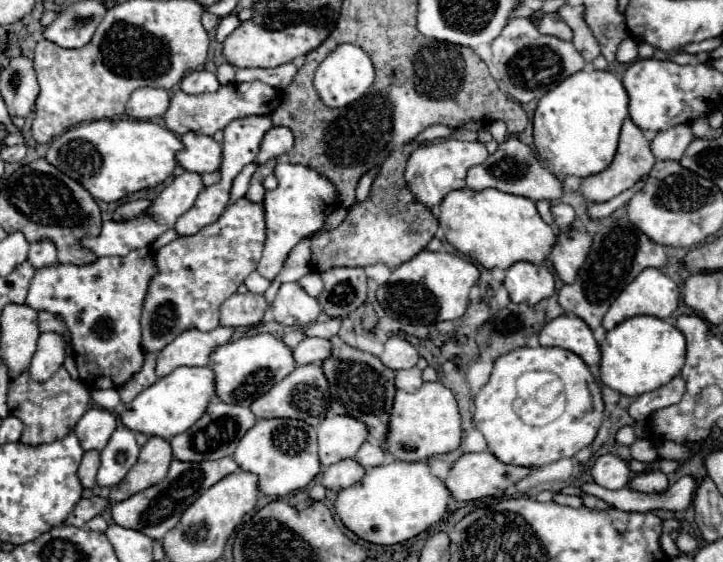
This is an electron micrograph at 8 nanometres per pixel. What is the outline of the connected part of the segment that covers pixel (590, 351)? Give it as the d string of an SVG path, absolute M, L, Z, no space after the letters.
M571 314L549 320L539 332L539 344L565 348L577 354L587 366L599 364L599 344L595 342L591 328Z

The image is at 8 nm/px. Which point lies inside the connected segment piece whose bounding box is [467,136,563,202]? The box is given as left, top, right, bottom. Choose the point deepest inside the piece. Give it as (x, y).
(513, 169)

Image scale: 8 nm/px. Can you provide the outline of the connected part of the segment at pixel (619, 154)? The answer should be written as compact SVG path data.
M629 118L623 122L621 126L621 136L619 136L619 148L615 152L615 158L613 162L609 164L609 168L605 168L603 172L597 172L597 174L591 174L587 178L581 178L581 184L579 184L579 192L583 198L587 198L589 202L607 202L611 200L613 196L621 194L623 190L631 188L635 182L639 182L641 176L649 174L651 168L655 164L655 156L651 154L651 148L649 148L649 140L643 136L643 130L637 128Z

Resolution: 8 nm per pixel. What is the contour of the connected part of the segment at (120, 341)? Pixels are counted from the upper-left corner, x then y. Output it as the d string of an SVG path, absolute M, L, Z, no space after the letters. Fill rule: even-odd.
M145 246L131 250L131 254L123 258L99 258L87 266L59 264L35 272L25 304L51 312L65 322L73 338L79 378L87 388L119 388L141 370L145 352L141 348L139 318L155 270L153 250Z

